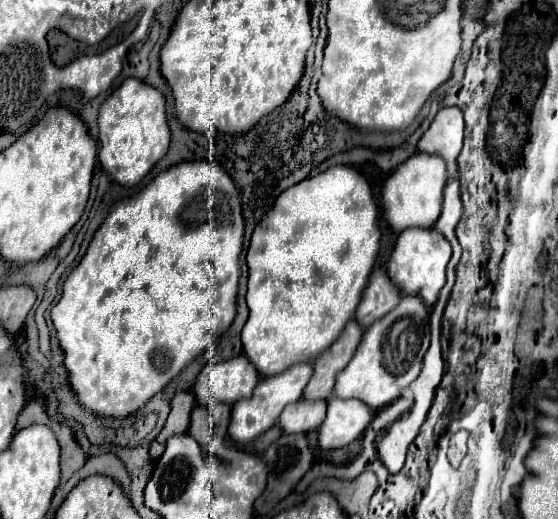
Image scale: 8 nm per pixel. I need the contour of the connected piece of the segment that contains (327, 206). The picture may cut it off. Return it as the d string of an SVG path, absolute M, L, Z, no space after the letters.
M331 166L323 174L303 180L275 198L271 212L255 226L247 252L249 320L243 326L241 340L245 356L261 376L275 376L295 362L315 360L339 338L339 332L343 332L355 314L363 288L367 288L379 254L379 238L379 208L365 176L353 166Z

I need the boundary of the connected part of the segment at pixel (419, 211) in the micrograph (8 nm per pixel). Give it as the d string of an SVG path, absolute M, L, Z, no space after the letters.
M417 152L409 160L405 160L385 180L383 190L381 190L381 202L383 202L385 218L387 218L389 226L395 232L401 232L403 228L409 228L409 226L431 228L441 214L445 182L447 182L447 170L445 170L445 162L441 156Z

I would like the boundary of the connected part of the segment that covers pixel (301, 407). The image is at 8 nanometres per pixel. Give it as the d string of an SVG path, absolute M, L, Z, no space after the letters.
M299 400L289 404L283 414L279 416L279 426L285 434L297 434L297 432L309 432L317 430L327 414L327 402L325 400Z

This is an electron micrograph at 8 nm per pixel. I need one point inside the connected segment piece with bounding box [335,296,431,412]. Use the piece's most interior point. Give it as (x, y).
(390, 355)

